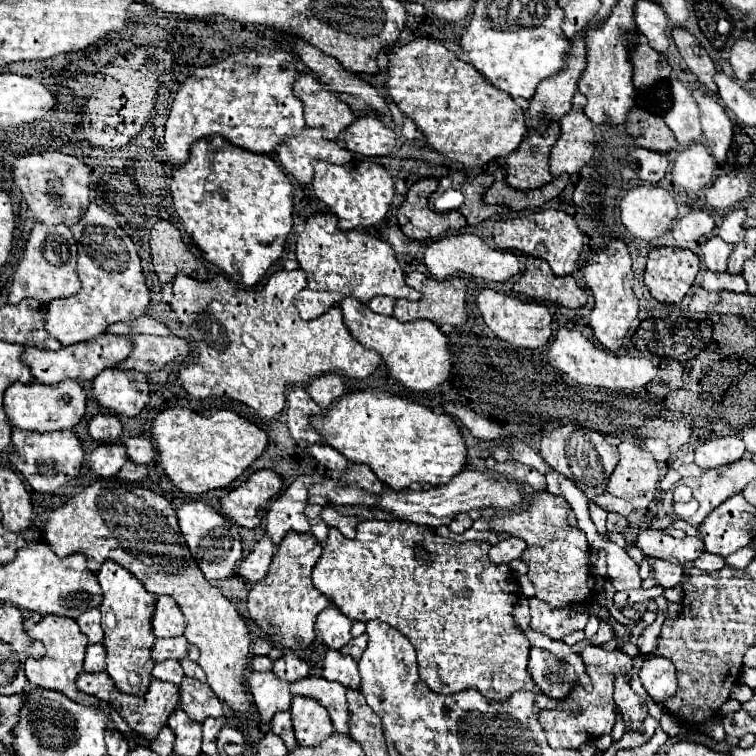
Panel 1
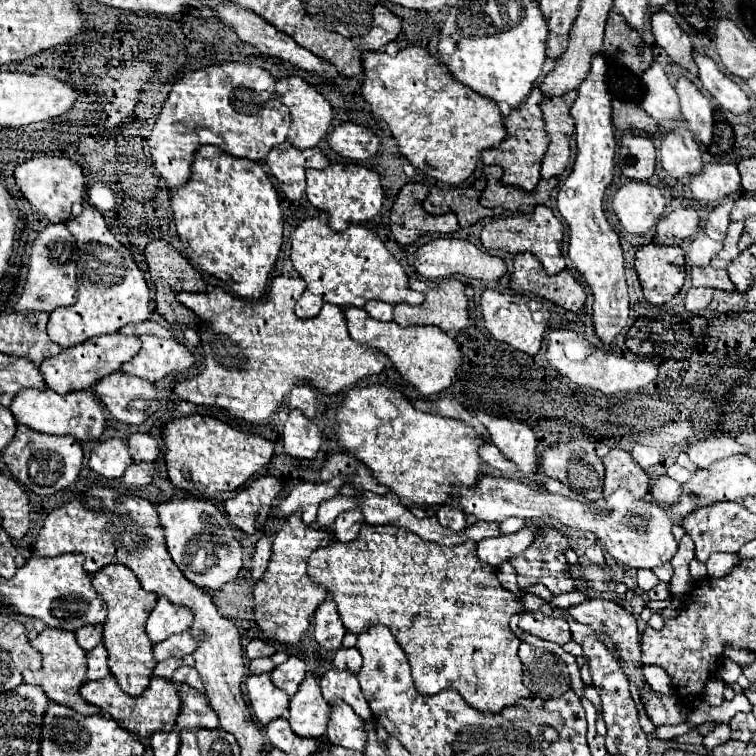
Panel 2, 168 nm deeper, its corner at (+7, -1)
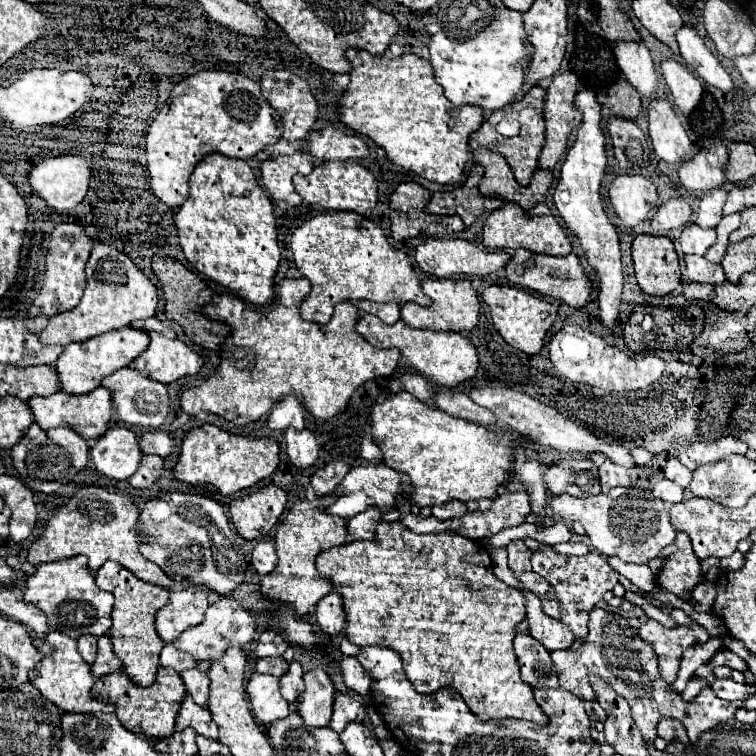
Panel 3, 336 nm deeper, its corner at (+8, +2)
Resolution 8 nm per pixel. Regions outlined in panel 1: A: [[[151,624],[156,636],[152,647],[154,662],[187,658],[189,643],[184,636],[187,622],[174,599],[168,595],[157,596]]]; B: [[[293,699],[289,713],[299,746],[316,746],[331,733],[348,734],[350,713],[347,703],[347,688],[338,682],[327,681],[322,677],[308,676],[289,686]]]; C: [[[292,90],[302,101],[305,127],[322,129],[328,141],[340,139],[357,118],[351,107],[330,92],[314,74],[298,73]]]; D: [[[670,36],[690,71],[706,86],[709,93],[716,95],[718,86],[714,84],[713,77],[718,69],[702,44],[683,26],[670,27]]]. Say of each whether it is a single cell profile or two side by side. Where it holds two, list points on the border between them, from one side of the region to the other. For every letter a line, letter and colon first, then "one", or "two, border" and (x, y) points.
A: two, border (183, 636), (169, 637), (156, 638)
B: two, border (293, 696), (301, 694), (315, 698), (327, 711), (335, 731)
C: one
D: one

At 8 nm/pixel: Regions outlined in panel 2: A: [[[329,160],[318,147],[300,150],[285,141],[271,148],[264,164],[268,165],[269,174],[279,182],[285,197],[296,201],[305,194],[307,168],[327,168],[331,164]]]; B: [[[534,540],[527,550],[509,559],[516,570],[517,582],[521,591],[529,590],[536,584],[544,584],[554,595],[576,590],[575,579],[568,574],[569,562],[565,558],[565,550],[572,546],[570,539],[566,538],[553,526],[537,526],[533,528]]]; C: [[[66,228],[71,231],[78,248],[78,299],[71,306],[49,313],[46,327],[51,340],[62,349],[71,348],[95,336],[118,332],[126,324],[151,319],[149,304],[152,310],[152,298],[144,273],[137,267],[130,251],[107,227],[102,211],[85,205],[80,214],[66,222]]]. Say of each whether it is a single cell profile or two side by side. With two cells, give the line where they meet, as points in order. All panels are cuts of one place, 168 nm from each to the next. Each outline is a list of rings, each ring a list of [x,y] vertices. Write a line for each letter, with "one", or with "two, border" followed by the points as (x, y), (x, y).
A: one
B: one
C: one

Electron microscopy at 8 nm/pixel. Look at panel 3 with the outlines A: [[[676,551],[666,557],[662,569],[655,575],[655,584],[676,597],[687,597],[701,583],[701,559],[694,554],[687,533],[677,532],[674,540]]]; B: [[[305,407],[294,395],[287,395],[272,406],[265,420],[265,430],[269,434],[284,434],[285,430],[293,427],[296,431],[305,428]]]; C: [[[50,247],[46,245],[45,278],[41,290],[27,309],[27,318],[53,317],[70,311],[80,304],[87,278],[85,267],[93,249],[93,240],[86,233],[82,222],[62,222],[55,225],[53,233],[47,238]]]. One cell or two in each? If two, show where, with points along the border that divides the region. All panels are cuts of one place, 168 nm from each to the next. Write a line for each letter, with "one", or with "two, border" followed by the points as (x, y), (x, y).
A: one
B: one
C: one

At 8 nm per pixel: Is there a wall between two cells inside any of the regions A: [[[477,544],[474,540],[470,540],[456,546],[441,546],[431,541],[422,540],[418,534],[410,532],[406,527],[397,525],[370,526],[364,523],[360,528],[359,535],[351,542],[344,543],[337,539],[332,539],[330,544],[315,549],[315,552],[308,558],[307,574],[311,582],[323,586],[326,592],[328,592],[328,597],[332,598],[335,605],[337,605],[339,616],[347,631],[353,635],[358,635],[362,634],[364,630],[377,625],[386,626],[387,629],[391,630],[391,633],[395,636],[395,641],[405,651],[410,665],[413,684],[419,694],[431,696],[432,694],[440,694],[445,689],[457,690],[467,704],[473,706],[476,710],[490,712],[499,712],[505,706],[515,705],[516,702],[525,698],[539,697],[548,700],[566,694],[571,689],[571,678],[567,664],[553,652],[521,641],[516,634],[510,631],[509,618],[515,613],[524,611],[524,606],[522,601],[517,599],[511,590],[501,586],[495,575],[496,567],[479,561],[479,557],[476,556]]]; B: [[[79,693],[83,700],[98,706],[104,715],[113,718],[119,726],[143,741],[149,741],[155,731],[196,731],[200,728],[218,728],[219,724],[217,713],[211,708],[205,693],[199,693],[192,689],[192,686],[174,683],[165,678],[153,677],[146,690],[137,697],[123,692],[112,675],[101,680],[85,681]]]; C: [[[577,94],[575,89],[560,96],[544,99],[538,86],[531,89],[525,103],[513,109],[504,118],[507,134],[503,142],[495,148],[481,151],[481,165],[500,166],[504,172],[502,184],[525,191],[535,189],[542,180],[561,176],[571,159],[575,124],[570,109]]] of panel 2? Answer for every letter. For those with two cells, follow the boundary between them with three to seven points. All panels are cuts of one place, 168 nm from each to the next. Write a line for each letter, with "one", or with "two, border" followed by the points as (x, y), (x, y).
A: two, border (521, 641), (517, 652), (522, 667), (522, 682), (533, 696)
B: two, border (176, 683), (176, 690), (180, 698), (179, 711), (175, 718), (176, 728)
C: two, border (543, 98), (540, 109), (549, 141), (540, 161), (539, 174), (543, 179)

